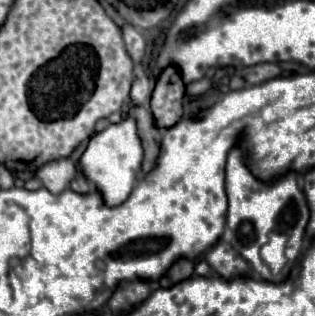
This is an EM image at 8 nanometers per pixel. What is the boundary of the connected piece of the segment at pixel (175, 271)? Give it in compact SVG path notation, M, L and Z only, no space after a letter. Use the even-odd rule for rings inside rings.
M176 262L168 274L160 280L160 286L162 288L170 288L170 286L176 286L180 284L182 280L188 280L194 276L194 264L192 262Z

